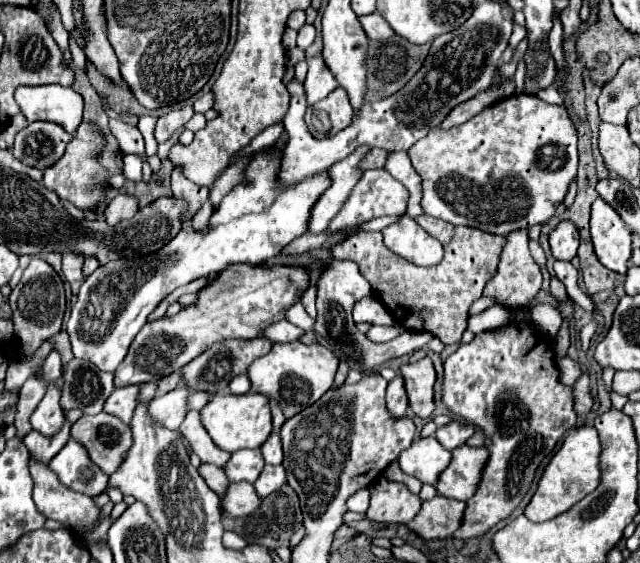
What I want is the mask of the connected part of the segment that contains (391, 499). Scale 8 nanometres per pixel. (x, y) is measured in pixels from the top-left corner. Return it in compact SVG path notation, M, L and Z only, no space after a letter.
M377 479L369 487L371 505L367 509L367 517L381 523L409 523L419 507L419 495L411 495L405 483L395 483L387 479Z

